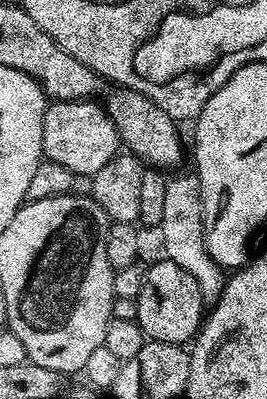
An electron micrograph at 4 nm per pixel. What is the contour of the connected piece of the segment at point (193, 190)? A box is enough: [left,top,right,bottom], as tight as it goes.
[157,171,225,303]

